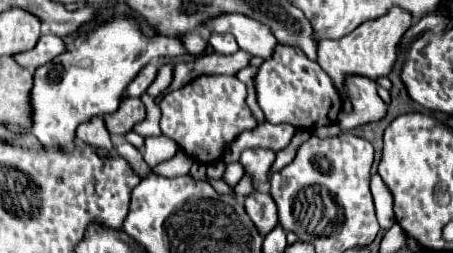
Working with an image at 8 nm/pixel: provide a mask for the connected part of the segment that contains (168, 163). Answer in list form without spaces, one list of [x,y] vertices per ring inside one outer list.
[[[181,152],[181,154],[173,156],[171,160],[165,160],[165,162],[157,164],[157,166],[153,168],[153,172],[155,172],[157,176],[169,176],[169,178],[173,178],[173,176],[183,176],[183,174],[189,172],[191,164],[193,164],[193,160],[191,160],[187,154]]]

